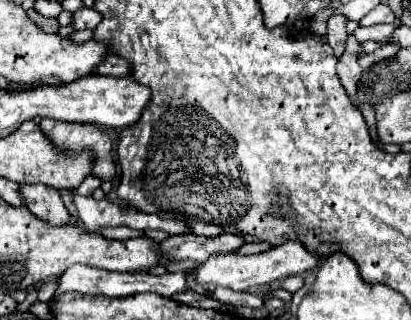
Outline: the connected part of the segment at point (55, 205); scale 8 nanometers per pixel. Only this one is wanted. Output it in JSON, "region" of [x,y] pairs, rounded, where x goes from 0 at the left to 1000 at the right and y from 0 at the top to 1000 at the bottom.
{"region":[[[54,575],[54,619],[63,631],[63,650],[112,688],[127,706],[165,706],[180,700],[180,681],[161,656],[141,594],[102,575]]]}

